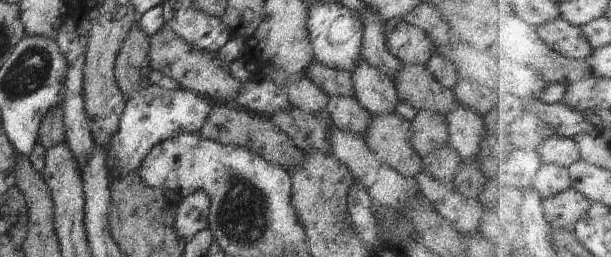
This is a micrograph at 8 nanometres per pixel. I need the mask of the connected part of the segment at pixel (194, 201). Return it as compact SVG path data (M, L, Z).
M203 191L183 197L181 203L177 205L176 218L174 218L176 235L190 239L199 231L207 229L210 204L210 198Z

